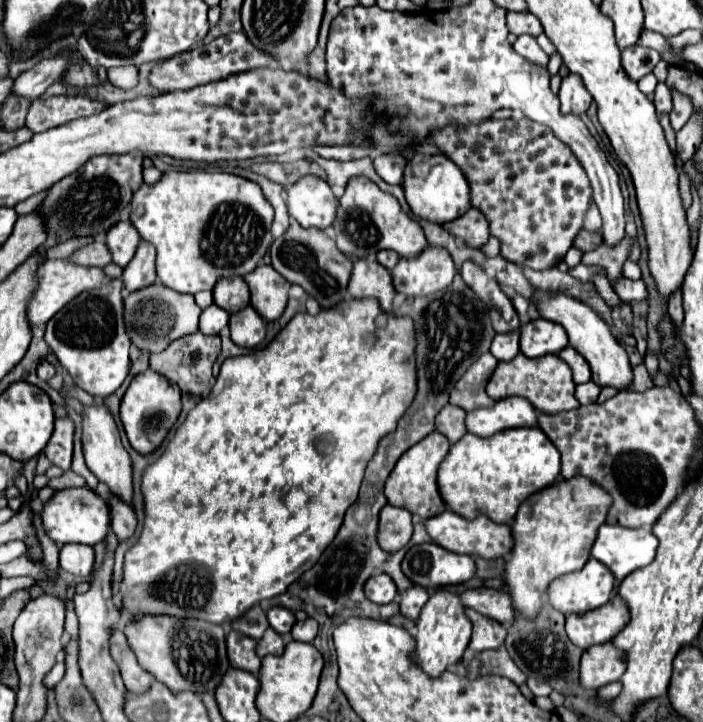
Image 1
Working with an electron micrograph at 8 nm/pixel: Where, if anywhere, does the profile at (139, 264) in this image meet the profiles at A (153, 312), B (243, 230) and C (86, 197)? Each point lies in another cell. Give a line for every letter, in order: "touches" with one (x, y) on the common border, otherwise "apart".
A: touches (139, 289)
B: touches (154, 257)
C: apart

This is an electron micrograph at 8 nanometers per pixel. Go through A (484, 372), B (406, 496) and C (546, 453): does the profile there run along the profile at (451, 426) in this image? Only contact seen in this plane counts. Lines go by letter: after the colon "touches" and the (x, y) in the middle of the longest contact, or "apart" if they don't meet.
A: touches (458, 406)
B: touches (444, 436)
C: touches (459, 439)

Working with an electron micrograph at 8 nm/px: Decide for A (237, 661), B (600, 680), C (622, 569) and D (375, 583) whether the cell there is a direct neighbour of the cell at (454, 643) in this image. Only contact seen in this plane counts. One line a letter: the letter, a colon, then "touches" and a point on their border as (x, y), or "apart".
A: apart
B: apart
C: apart
D: apart

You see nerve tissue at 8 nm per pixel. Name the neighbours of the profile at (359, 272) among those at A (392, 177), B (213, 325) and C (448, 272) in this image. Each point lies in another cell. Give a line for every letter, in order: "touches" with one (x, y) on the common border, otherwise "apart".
A: apart
B: apart
C: touches (393, 284)

